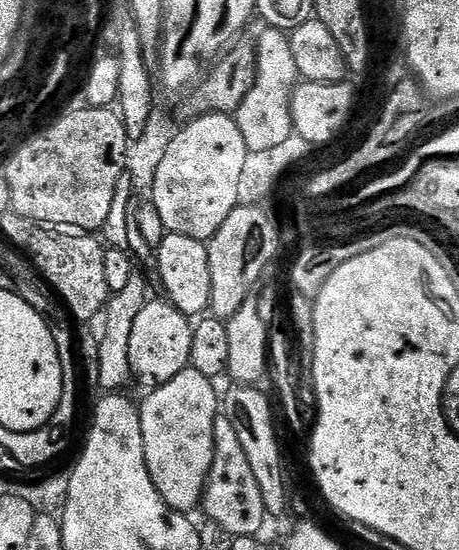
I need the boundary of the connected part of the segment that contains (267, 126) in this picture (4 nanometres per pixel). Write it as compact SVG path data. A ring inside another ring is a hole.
M268 27L262 30L257 41L255 40L257 78L235 114L249 153L267 151L267 147L276 147L288 137L294 136L289 104L293 98L293 90L299 84L299 78L295 67L295 55L291 52L289 33L283 29Z

